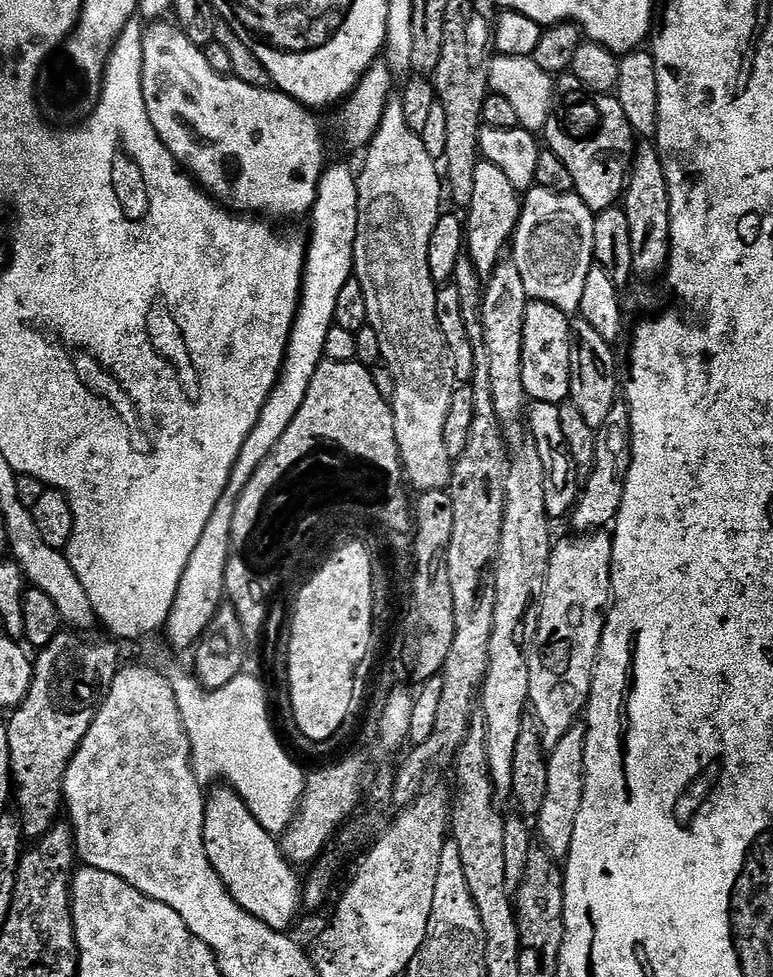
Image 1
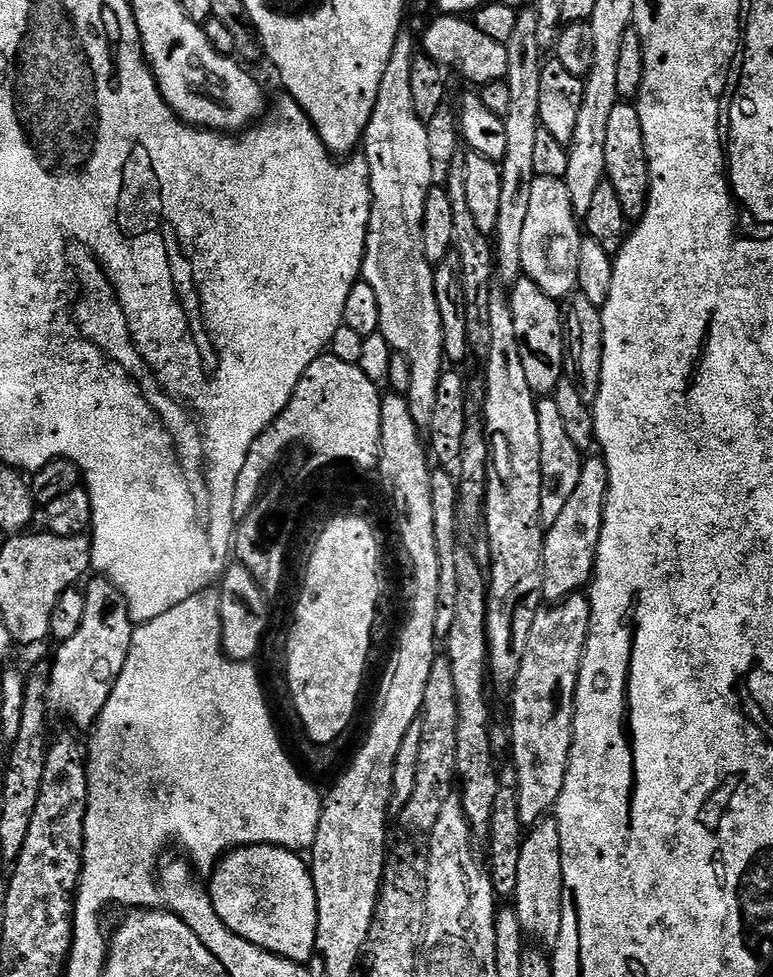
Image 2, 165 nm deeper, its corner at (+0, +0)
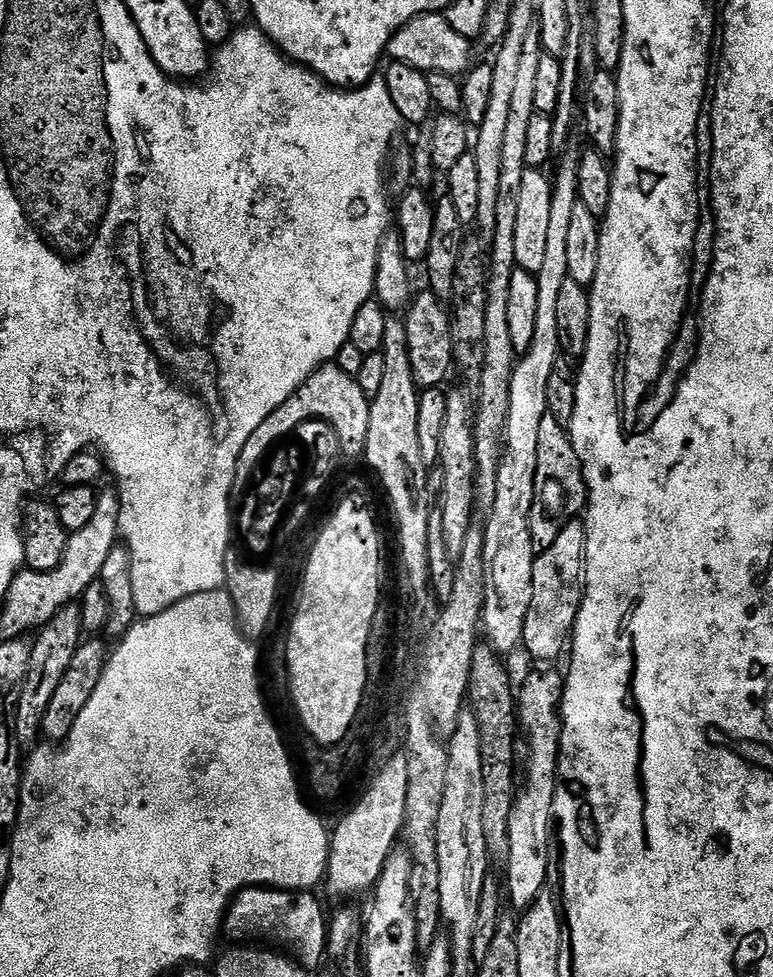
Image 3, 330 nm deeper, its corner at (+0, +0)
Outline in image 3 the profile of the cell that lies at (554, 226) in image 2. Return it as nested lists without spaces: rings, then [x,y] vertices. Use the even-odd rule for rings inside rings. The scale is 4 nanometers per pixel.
[[[529,170],[522,178],[522,191],[518,194],[518,223],[514,233],[514,258],[517,272],[510,278],[510,302],[506,309],[510,321],[510,342],[517,354],[522,354],[534,340],[534,321],[538,318],[538,282],[535,272],[542,270],[546,254],[546,237],[550,226],[550,202],[553,181],[540,170]]]

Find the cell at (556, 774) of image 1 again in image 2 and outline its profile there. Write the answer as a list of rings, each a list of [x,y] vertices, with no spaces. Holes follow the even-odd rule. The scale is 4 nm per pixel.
[[[545,818],[525,835],[522,855],[518,857],[518,886],[514,907],[525,937],[555,942],[560,939],[564,909],[562,838],[555,819]]]

